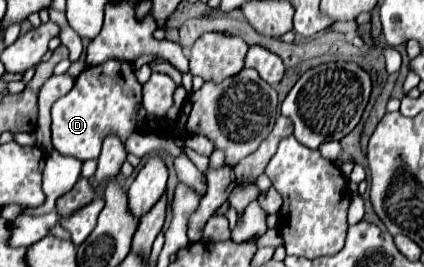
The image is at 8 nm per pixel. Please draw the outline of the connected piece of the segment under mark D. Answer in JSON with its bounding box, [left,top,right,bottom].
[51,61,141,161]

